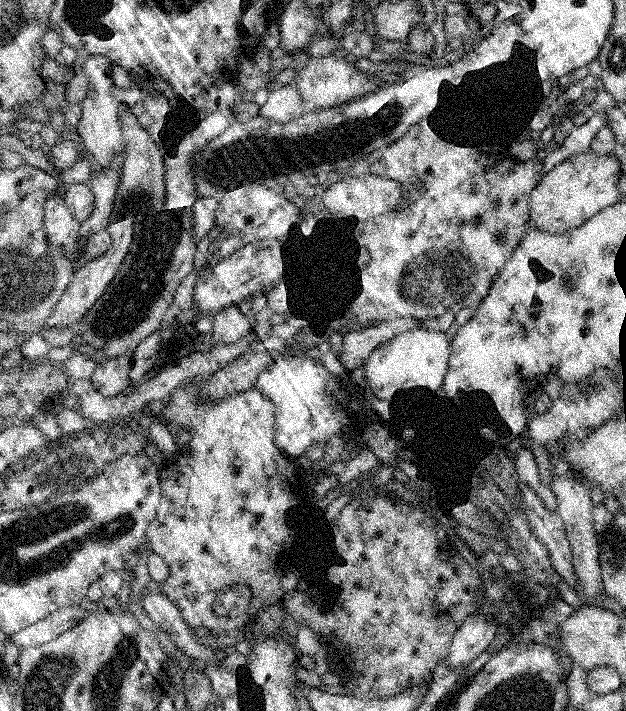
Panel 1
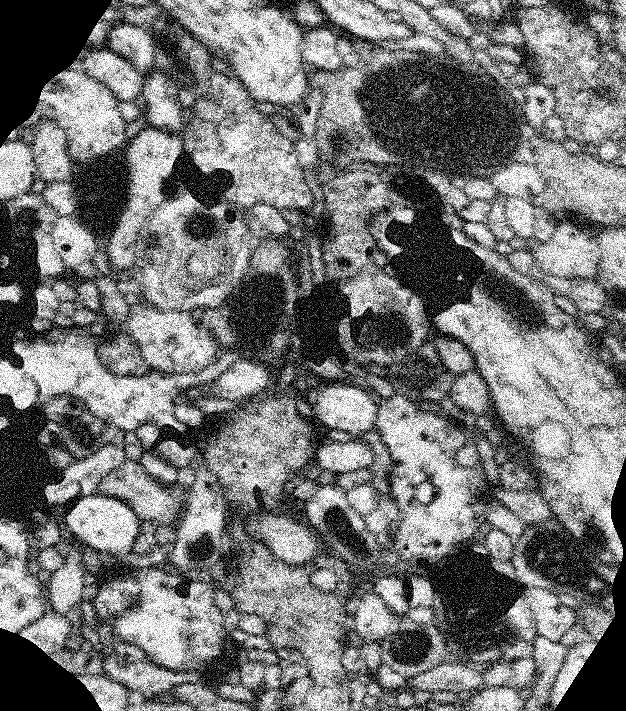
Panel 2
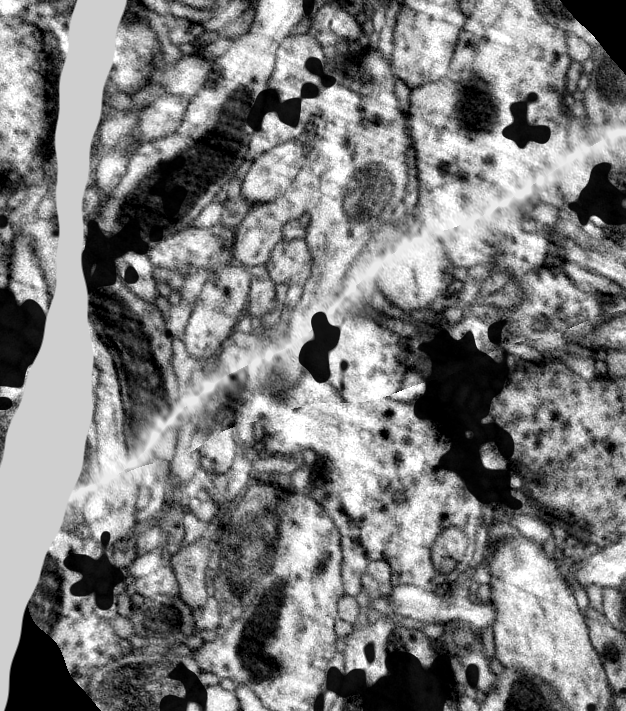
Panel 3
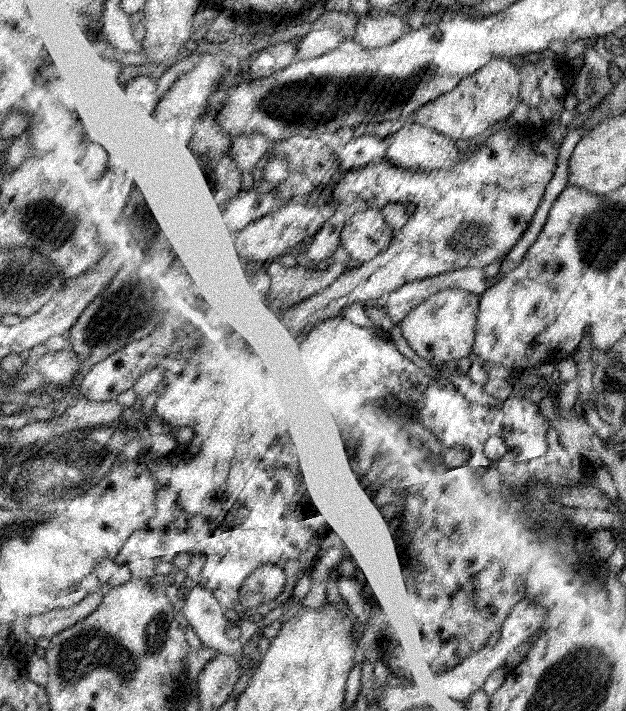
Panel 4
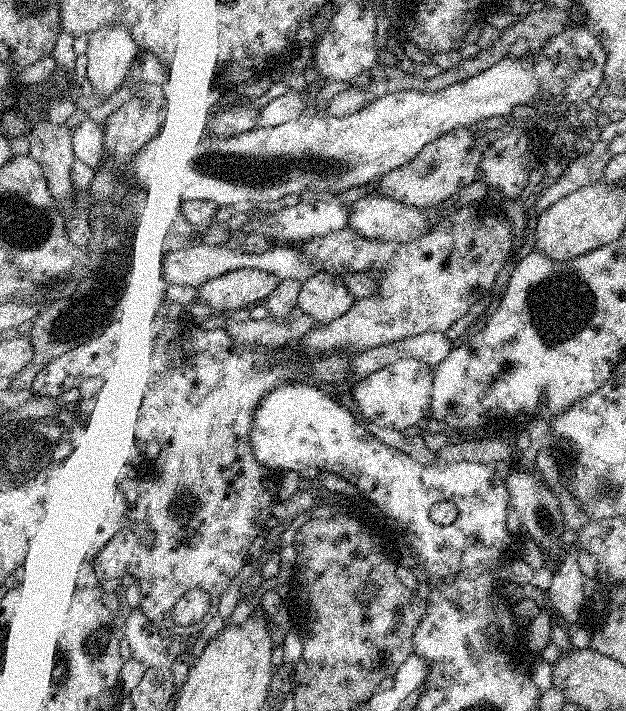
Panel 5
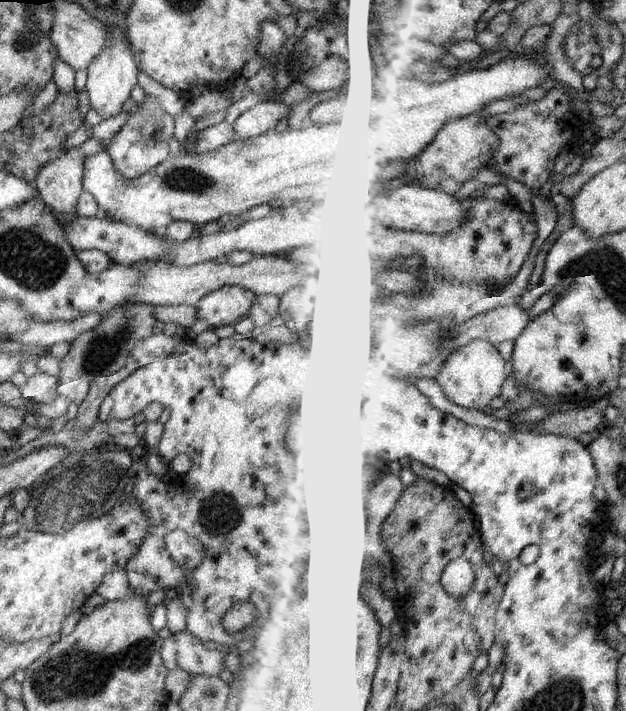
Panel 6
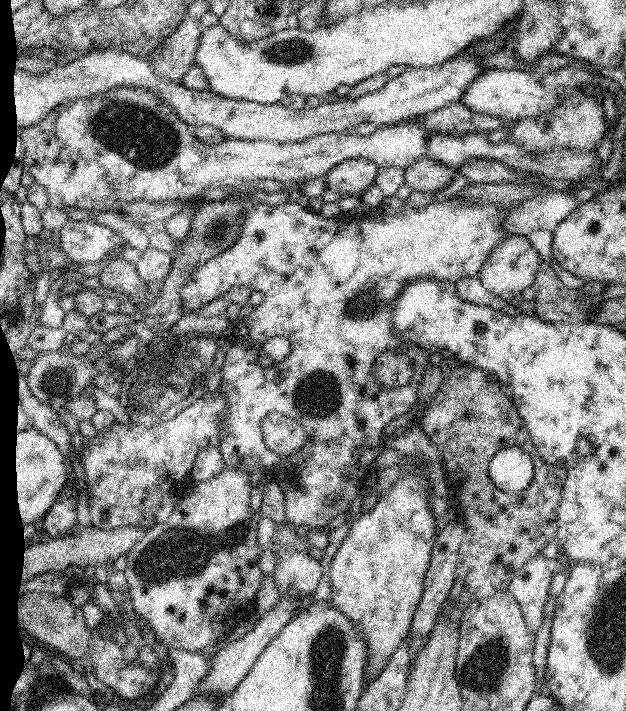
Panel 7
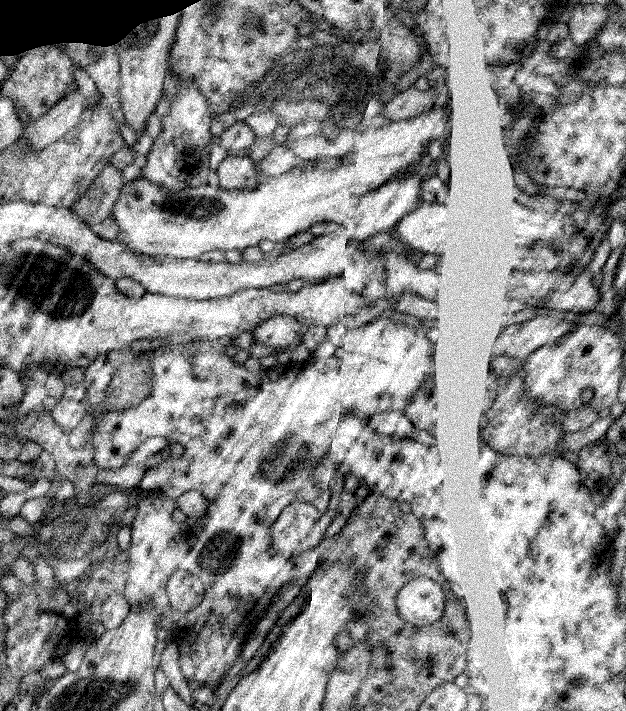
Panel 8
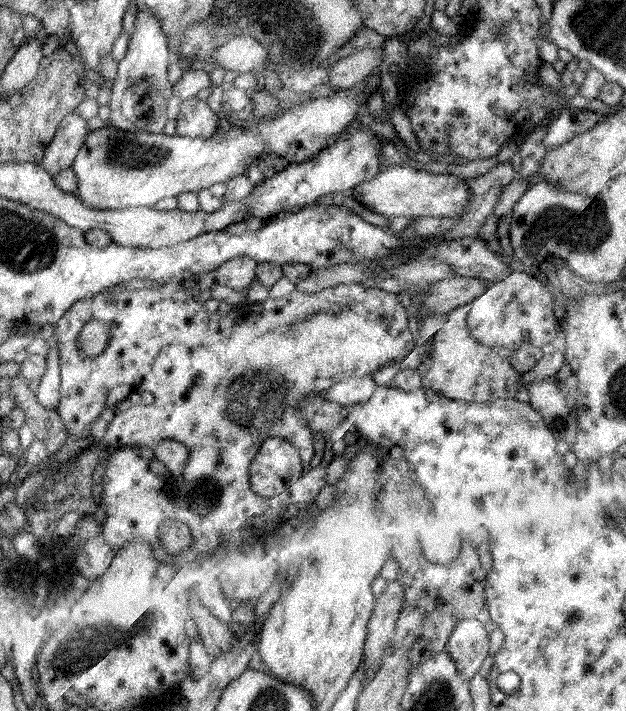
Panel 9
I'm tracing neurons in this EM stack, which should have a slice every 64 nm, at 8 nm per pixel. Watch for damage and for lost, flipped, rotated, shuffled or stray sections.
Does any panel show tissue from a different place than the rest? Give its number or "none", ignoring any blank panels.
2

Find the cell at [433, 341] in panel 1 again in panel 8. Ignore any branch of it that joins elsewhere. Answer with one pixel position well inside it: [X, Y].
[425, 408]

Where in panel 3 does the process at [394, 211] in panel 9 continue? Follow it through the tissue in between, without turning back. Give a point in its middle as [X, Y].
[273, 173]

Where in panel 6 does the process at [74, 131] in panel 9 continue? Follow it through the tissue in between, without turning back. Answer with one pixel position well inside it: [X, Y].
[60, 184]

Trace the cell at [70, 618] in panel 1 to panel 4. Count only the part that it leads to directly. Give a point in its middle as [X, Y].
[45, 626]

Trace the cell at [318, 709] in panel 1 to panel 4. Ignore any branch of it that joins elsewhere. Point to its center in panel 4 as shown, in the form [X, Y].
[527, 618]

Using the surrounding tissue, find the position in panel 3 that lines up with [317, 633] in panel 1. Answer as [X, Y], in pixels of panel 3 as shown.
[540, 523]

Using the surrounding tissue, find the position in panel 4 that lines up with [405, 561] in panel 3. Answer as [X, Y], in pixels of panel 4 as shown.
[222, 569]

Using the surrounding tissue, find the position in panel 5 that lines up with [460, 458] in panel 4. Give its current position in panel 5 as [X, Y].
[405, 523]

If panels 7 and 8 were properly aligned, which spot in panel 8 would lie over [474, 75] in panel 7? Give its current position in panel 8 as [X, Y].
[403, 206]

